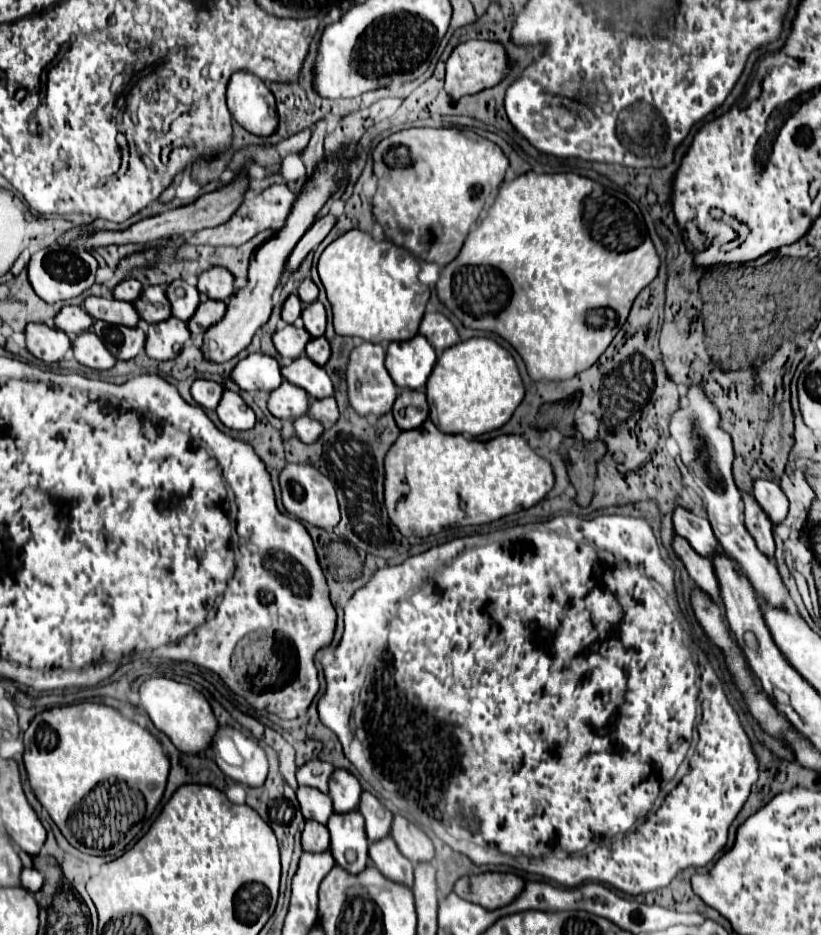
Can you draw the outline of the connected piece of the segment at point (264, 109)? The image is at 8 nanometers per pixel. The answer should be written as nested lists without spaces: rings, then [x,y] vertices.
[[[248,71],[234,73],[228,83],[226,99],[232,119],[248,133],[268,137],[278,129],[274,95],[256,75],[250,75]]]

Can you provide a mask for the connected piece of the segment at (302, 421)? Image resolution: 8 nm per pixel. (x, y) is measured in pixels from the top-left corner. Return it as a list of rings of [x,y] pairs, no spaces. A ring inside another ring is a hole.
[[[302,415],[298,419],[294,419],[294,429],[296,429],[296,435],[304,441],[304,443],[310,443],[314,439],[318,439],[316,435],[320,435],[322,431],[322,425],[316,421],[316,419],[310,419],[310,415]]]

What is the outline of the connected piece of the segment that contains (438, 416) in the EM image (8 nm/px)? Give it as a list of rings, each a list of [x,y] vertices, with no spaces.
[[[472,337],[468,341],[460,341],[454,347],[448,347],[442,357],[438,357],[430,379],[426,381],[426,399],[430,407],[430,421],[444,433],[468,433],[468,435],[482,435],[494,429],[500,429],[520,405],[524,397],[522,379],[512,355],[500,347],[494,339],[486,337]]]

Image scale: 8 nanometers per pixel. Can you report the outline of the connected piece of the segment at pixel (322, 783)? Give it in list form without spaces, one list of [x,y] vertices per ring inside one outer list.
[[[312,759],[296,769],[296,781],[298,785],[310,785],[310,787],[320,789],[322,793],[328,793],[328,777],[332,771],[334,767],[330,763]]]

